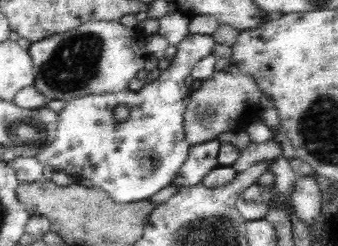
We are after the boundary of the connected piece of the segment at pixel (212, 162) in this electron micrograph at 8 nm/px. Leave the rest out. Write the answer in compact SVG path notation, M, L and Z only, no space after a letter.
M218 139L193 146L187 160L177 172L177 176L171 180L171 183L175 183L177 189L201 183L202 178L205 178L210 170L219 166L220 147L221 143Z

